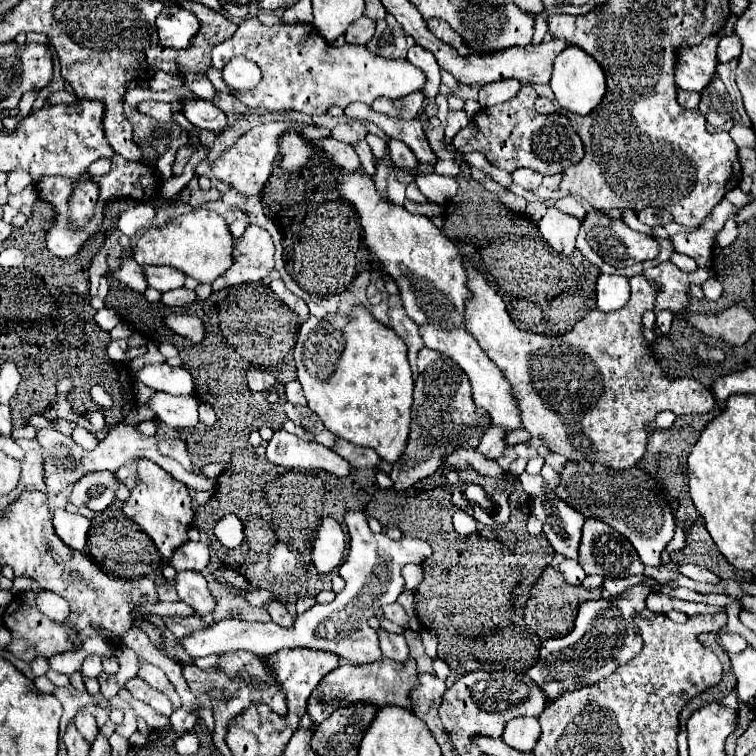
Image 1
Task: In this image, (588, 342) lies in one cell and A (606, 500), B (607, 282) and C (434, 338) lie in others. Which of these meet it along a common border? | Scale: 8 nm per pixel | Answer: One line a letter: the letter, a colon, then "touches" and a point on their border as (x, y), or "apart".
A: touches (603, 464)
B: touches (619, 308)
C: touches (500, 372)

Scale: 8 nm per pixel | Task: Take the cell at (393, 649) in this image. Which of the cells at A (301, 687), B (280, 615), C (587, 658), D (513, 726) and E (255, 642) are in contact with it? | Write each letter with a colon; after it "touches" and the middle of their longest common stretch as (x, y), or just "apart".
A: apart
B: apart
C: apart
D: apart
E: touches (379, 644)

